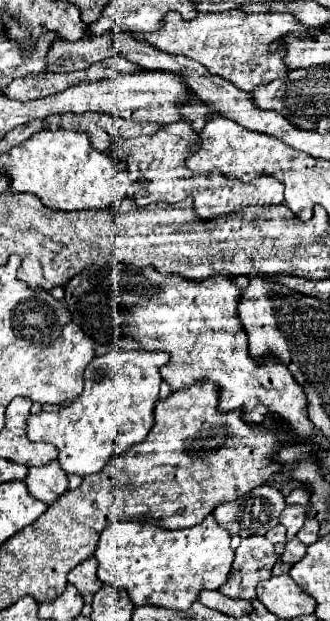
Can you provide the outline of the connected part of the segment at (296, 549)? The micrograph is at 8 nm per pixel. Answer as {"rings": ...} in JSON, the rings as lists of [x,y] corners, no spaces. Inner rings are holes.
{"rings":[[[295,536],[291,538],[287,544],[285,544],[285,552],[283,552],[283,562],[289,562],[289,564],[295,564],[297,560],[301,560],[301,556],[305,556],[305,550],[307,546]]]}

